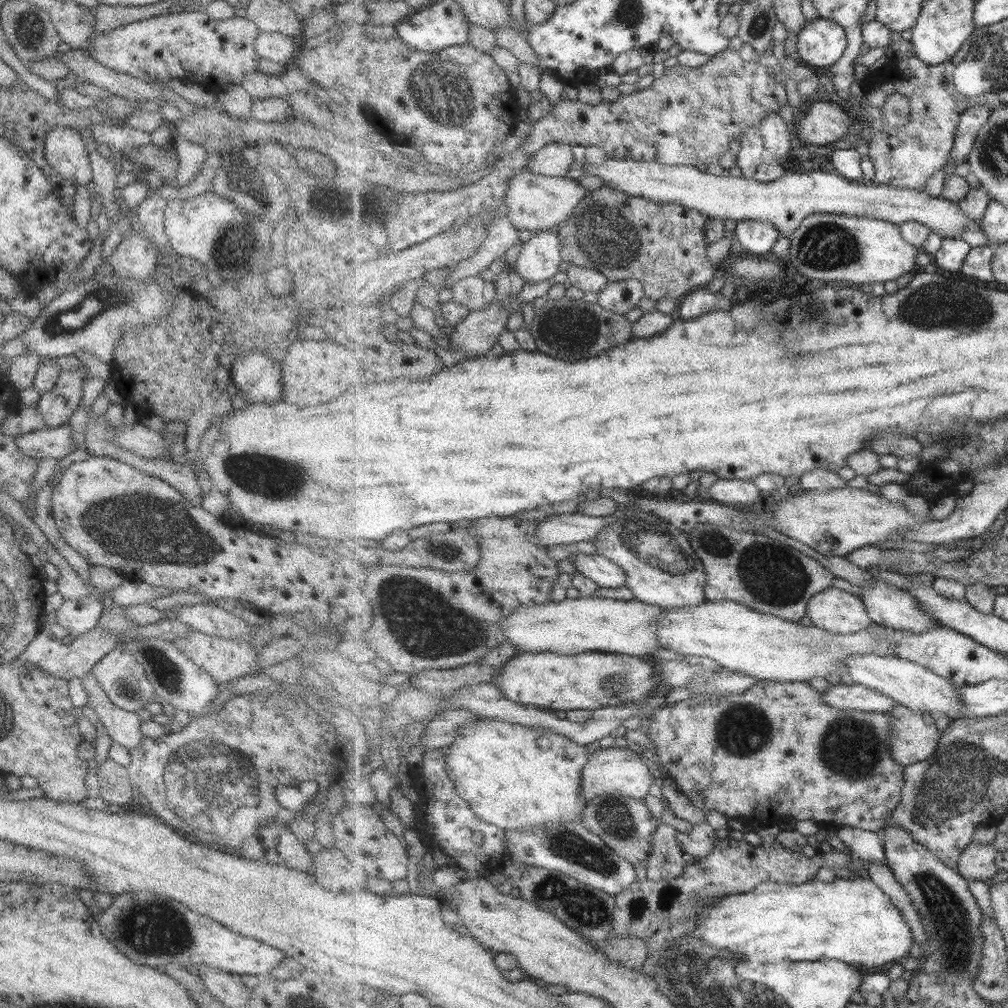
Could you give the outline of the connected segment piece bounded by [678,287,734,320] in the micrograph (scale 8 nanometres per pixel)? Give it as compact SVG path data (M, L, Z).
M700 288L681 299L679 308L680 316L683 319L693 320L718 310L731 310L734 305L730 299L721 295L721 293L711 293L706 288Z

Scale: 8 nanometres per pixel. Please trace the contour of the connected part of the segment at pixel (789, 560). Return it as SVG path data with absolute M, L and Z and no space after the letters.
M701 524L691 529L687 536L707 568L704 586L707 601L731 600L759 613L800 622L807 614L811 598L833 588L835 576L832 570L821 566L815 558L809 558L799 550L763 534L743 532L733 526Z

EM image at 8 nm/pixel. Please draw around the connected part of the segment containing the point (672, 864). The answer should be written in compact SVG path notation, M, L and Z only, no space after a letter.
M660 824L652 840L652 852L647 858L647 878L660 882L680 877L686 867L683 849L677 842L678 831L673 826Z

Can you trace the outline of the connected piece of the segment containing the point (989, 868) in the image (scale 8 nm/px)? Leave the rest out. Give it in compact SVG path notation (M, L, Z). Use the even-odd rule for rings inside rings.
M972 841L966 848L966 851L961 854L958 870L966 879L981 880L987 883L991 878L995 878L999 874L999 866L996 860L1000 850L991 844L976 843Z

